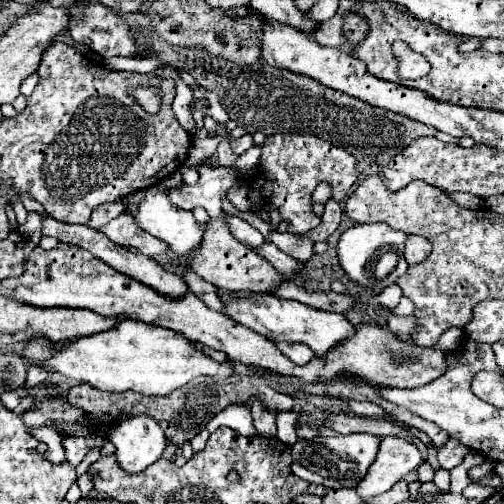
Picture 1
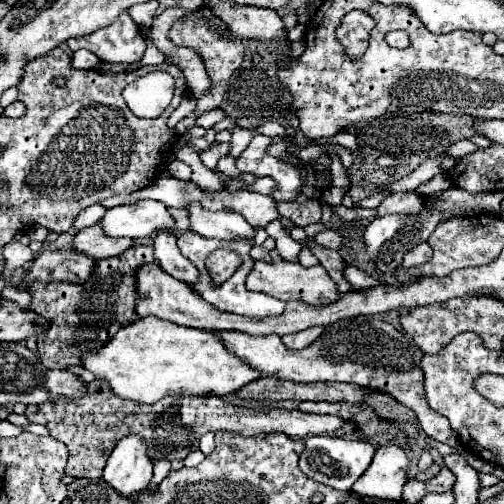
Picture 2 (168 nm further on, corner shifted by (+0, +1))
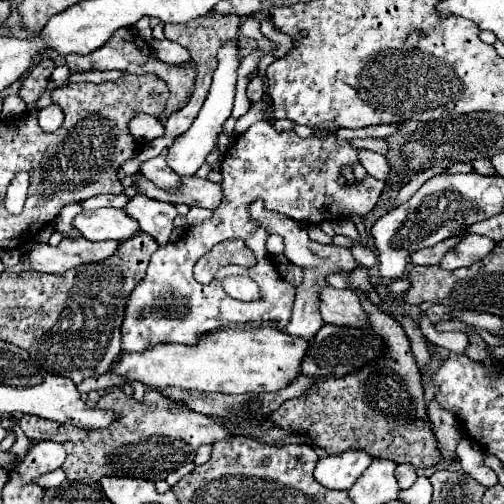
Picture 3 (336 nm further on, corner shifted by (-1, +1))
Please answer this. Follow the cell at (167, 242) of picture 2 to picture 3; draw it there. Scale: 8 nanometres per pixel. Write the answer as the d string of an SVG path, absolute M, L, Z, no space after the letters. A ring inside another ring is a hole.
M138 194L124 210L132 214L132 218L140 222L140 230L150 234L160 246L166 246L170 242L170 234L174 228L172 220L176 218L176 210L172 204Z

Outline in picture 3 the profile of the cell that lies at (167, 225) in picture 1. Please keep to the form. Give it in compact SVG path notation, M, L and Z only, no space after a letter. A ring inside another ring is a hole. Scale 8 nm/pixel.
M100 208L94 212L84 210L74 218L74 226L80 230L84 238L92 242L102 242L102 240L124 242L140 232L136 218L116 208Z

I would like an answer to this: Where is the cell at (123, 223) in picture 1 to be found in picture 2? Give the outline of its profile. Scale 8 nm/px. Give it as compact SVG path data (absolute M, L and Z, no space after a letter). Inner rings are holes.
M99 224L79 230L79 234L73 238L73 250L79 254L87 254L95 260L119 256L129 250L131 244L135 244L135 240L131 238L107 238Z

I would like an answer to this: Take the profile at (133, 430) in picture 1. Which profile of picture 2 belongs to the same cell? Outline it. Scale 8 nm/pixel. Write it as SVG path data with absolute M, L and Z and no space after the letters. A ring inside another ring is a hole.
M137 434L123 438L107 460L103 480L121 496L133 496L143 492L151 478L153 464L147 458L147 444Z

